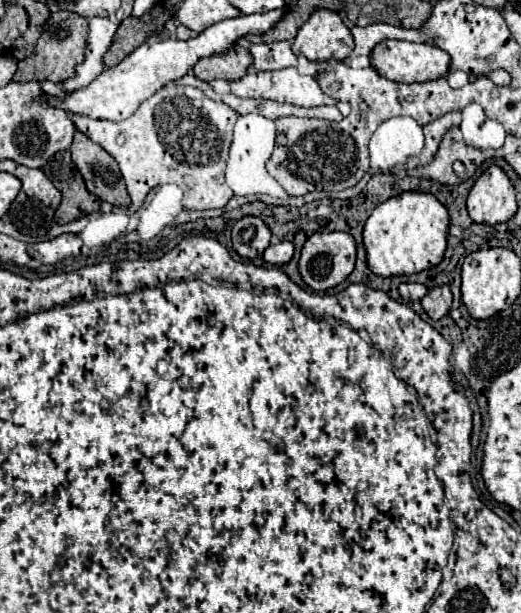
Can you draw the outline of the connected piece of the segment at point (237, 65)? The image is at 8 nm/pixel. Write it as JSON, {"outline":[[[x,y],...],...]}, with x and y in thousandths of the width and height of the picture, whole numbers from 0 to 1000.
{"outline":[[[449,73],[430,90],[411,90],[399,96],[384,96],[372,109],[372,122],[388,132],[407,129],[434,129],[434,132],[457,132],[457,126],[468,126],[480,109],[480,83],[472,73]]]}

